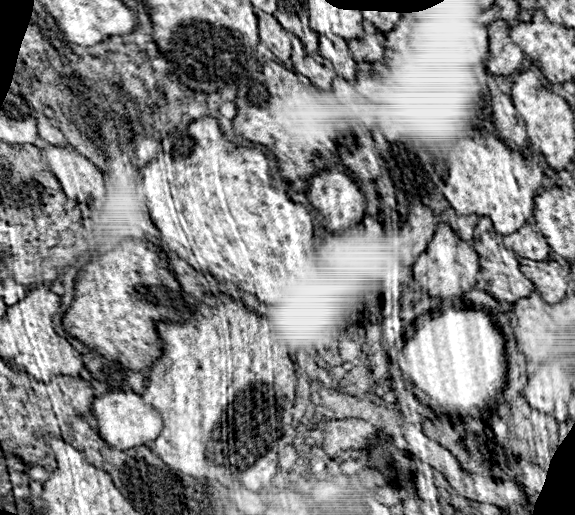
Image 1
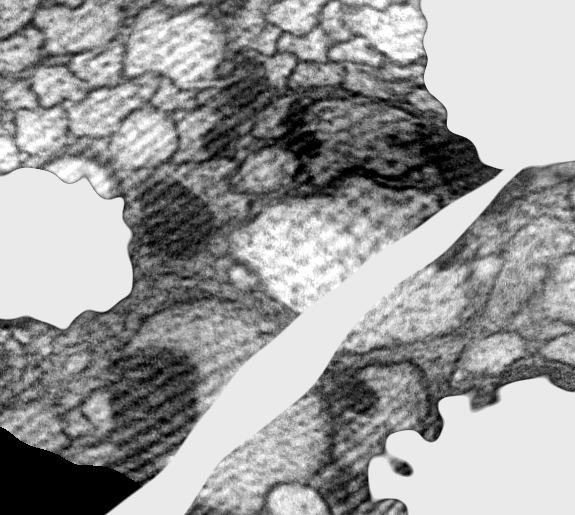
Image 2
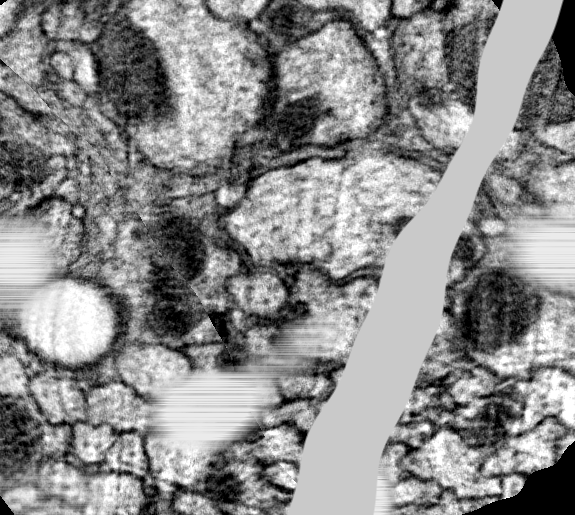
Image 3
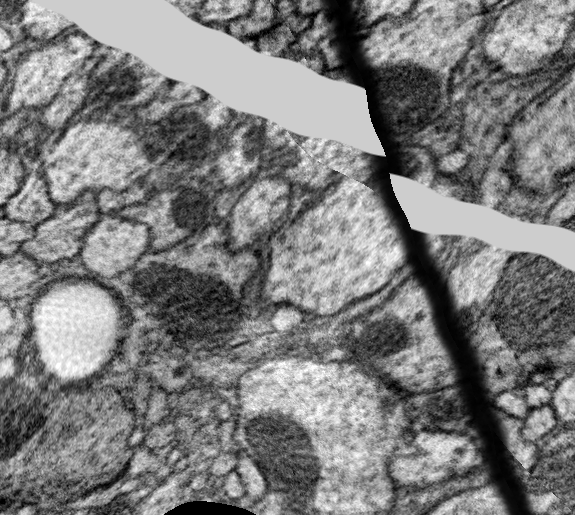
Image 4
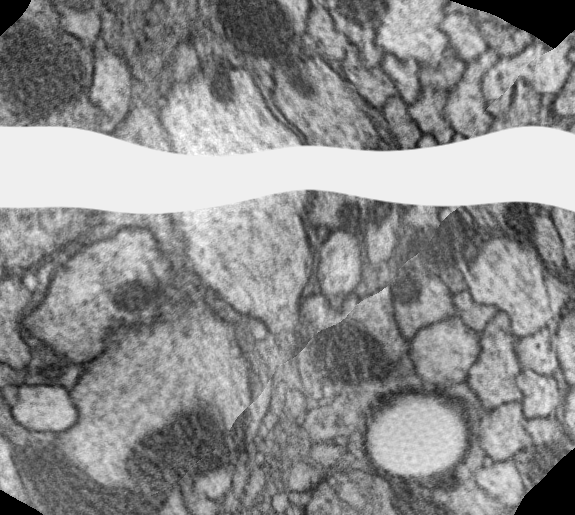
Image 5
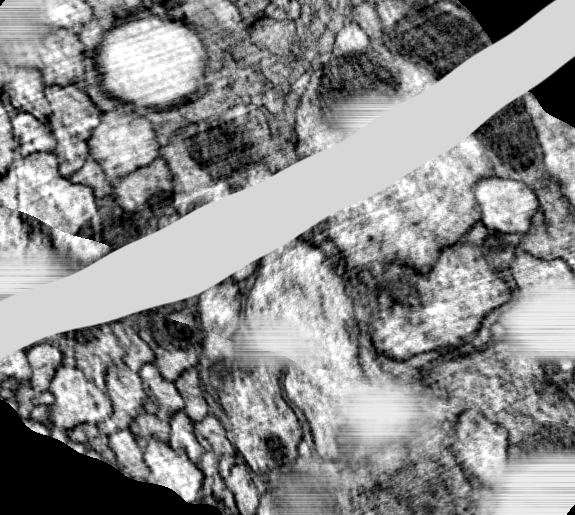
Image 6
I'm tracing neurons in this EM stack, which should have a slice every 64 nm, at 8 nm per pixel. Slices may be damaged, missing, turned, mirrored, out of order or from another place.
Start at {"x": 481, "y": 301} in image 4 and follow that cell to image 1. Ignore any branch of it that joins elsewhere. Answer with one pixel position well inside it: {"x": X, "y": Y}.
{"x": 81, "y": 181}

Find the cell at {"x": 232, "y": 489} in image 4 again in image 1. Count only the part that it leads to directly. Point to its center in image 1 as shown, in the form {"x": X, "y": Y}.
{"x": 250, "y": 504}

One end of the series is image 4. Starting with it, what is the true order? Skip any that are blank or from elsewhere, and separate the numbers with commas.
4, 3, 2, 5, 6, 1

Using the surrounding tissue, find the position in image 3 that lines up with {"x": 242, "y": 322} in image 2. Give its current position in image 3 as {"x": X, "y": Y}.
{"x": 221, "y": 155}

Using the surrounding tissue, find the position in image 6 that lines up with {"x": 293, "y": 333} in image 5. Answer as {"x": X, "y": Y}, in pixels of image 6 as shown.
{"x": 249, "y": 176}

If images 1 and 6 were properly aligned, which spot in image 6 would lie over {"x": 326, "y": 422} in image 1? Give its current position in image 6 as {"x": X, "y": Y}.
{"x": 284, "y": 58}

